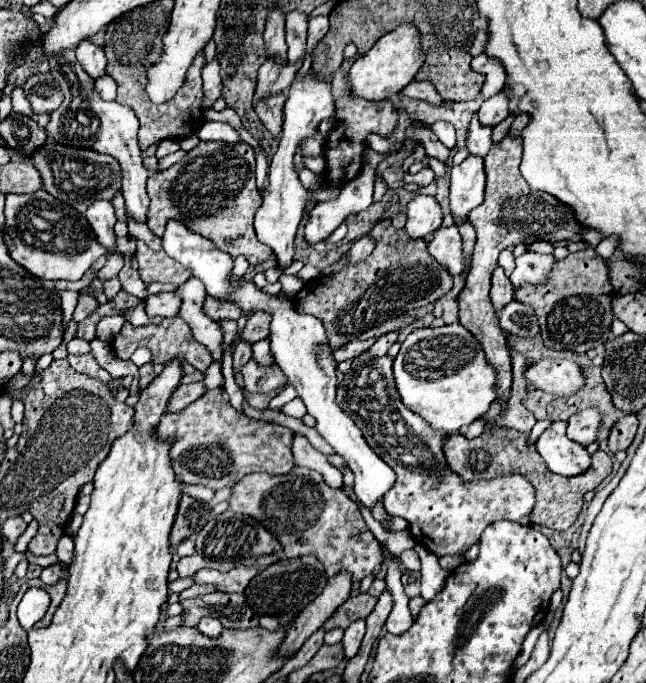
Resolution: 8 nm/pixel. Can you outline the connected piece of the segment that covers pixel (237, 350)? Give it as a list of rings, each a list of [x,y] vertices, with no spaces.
[[[238,340],[234,346],[234,370],[242,370],[242,366],[252,358],[252,344]]]

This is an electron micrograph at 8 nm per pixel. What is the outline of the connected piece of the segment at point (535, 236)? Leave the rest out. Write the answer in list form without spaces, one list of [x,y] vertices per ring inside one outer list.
[[[506,136],[500,144],[494,144],[488,156],[484,158],[486,164],[486,198],[484,202],[474,208],[468,214],[468,222],[474,224],[476,228],[476,246],[474,254],[470,258],[470,268],[466,270],[466,284],[462,292],[458,294],[458,306],[460,306],[460,324],[468,328],[484,346],[484,352],[488,356],[488,362],[496,368],[498,372],[498,392],[502,398],[508,396],[510,384],[512,384],[512,366],[510,366],[510,350],[506,342],[506,334],[498,324],[496,310],[492,308],[490,302],[490,278],[496,268],[498,254],[514,244],[526,242],[550,242],[550,244],[560,244],[564,240],[574,238],[580,234],[580,224],[576,224],[576,218],[572,216],[570,208],[564,208],[554,196],[548,196],[544,192],[534,192],[528,188],[526,180],[522,178],[518,166],[520,166],[520,156],[522,156],[522,144],[520,138],[510,138]]]

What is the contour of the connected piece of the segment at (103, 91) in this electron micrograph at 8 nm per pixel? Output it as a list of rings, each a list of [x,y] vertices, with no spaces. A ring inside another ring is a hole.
[[[102,76],[100,80],[96,80],[96,92],[104,100],[114,100],[116,98],[116,82],[110,76]]]

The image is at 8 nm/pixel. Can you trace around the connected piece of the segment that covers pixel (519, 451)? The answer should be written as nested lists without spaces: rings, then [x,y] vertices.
[[[492,428],[484,430],[482,436],[474,440],[466,440],[462,434],[454,434],[446,438],[444,454],[448,460],[448,466],[462,476],[464,480],[478,480],[478,478],[496,478],[496,476],[510,476],[510,474],[522,474],[528,478],[528,482],[536,490],[536,506],[532,510],[532,524],[546,526],[552,530],[568,530],[584,504],[584,494],[590,490],[596,490],[600,482],[612,472],[612,460],[606,452],[598,450],[598,474],[590,476],[590,472],[574,478],[562,478],[550,472],[542,460],[542,456],[536,452],[534,446],[528,446],[528,434],[510,430],[510,428]]]

